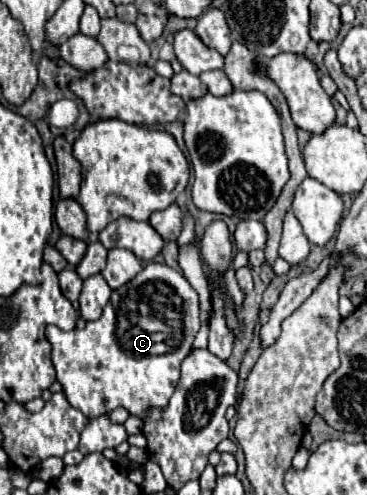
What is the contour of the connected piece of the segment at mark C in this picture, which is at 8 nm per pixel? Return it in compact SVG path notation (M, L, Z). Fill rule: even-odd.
M147 264L131 282L113 290L103 316L99 320L87 322L83 330L75 328L69 332L57 326L47 326L47 340L53 344L53 366L57 370L57 380L67 394L73 408L81 410L87 418L111 412L117 406L129 410L129 414L143 418L149 406L167 406L175 384L179 380L179 366L183 358L191 352L193 338L199 330L199 300L197 292L177 270L167 264Z

